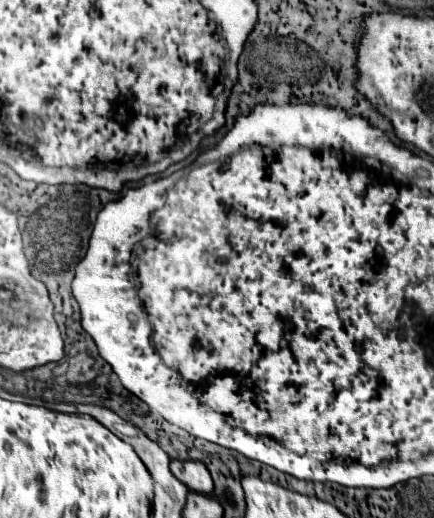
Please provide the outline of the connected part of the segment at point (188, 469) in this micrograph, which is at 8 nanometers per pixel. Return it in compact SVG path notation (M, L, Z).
M172 461L170 471L190 491L202 493L206 497L212 495L212 477L208 469L204 469L204 465L200 465L198 461Z

